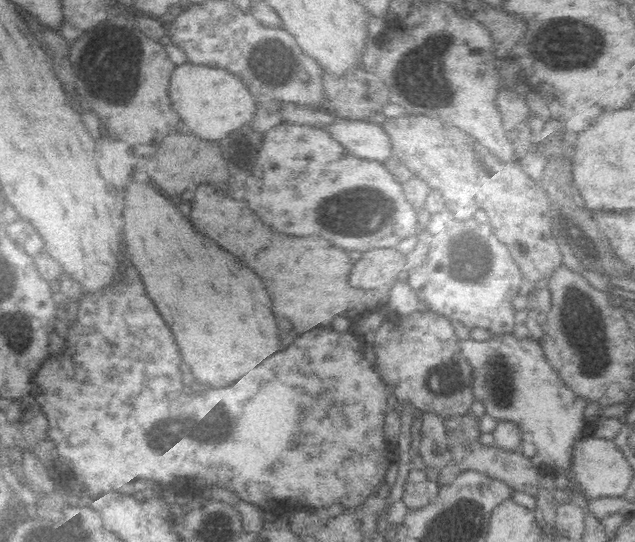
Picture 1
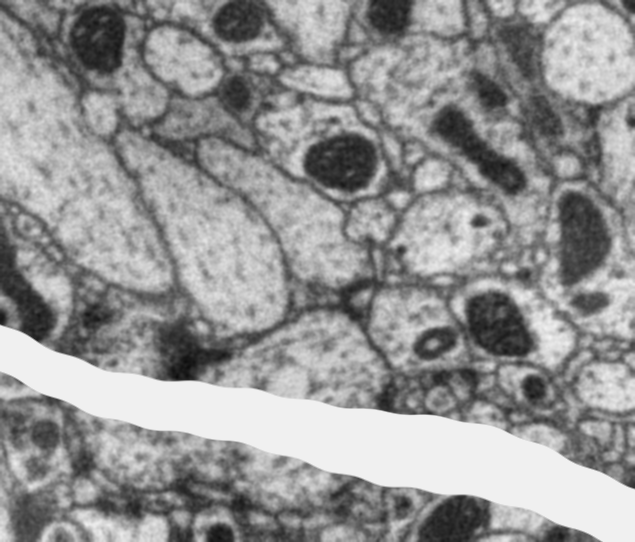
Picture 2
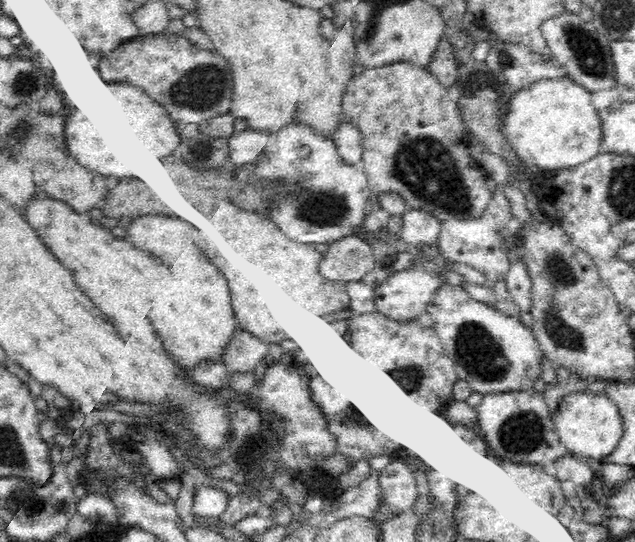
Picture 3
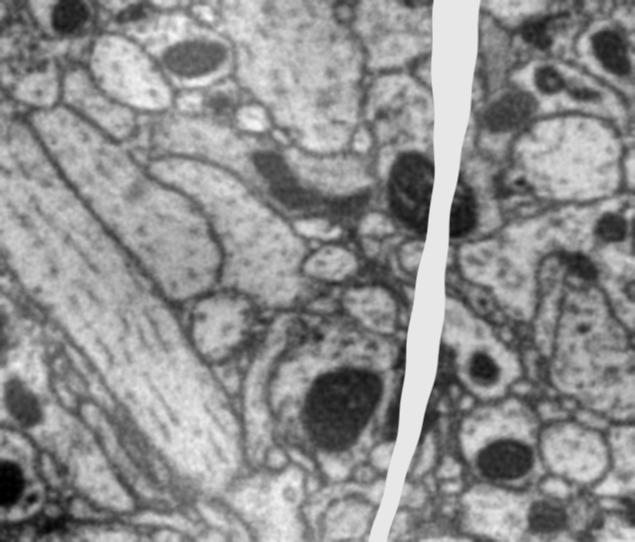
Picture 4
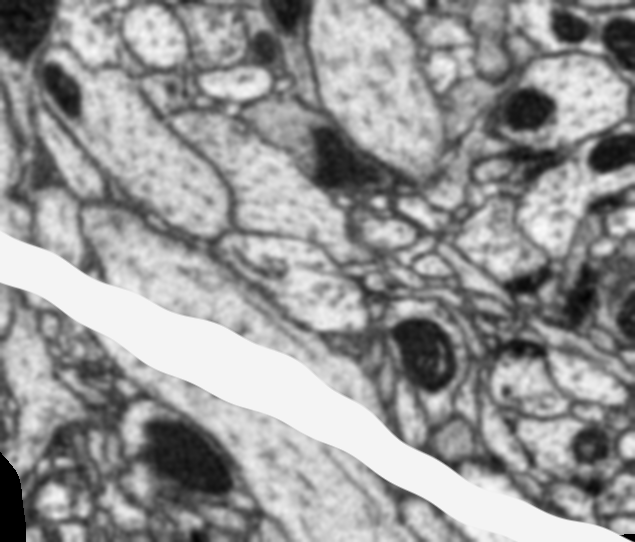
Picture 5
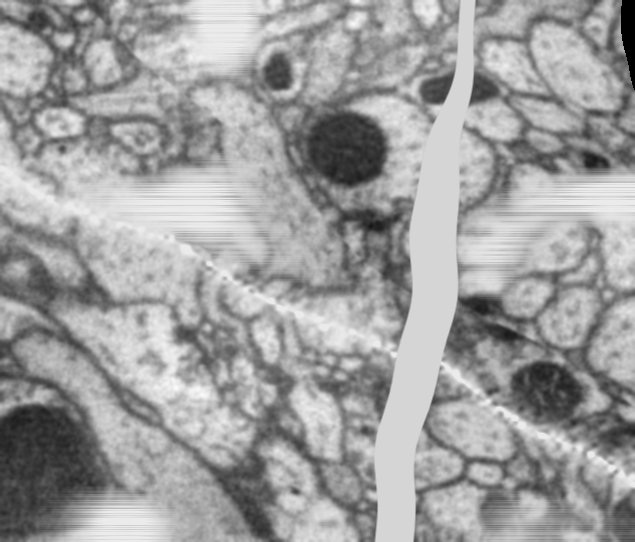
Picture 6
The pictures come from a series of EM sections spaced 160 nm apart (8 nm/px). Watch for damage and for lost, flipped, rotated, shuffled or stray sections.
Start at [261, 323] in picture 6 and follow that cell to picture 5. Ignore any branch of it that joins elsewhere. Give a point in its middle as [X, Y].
[433, 266]

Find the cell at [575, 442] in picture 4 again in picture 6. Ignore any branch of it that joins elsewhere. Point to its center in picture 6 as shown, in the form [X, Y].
[460, 424]

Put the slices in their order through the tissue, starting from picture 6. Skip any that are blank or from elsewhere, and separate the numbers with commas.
6, 5, 4, 3, 2, 1

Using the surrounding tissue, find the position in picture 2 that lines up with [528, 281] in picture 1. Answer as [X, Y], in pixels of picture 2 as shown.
[528, 214]

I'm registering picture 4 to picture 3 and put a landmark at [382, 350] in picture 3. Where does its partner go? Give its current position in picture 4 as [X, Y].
[351, 352]

